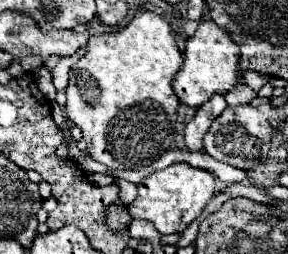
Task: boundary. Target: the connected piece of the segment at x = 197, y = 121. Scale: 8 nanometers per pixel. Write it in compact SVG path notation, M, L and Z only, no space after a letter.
M212 95L212 99L208 99L202 107L196 109L194 117L186 123L186 129L184 129L184 141L186 141L186 147L190 151L200 151L202 149L202 137L204 133L210 129L210 123L212 119L224 111L226 107L226 101L222 95Z

